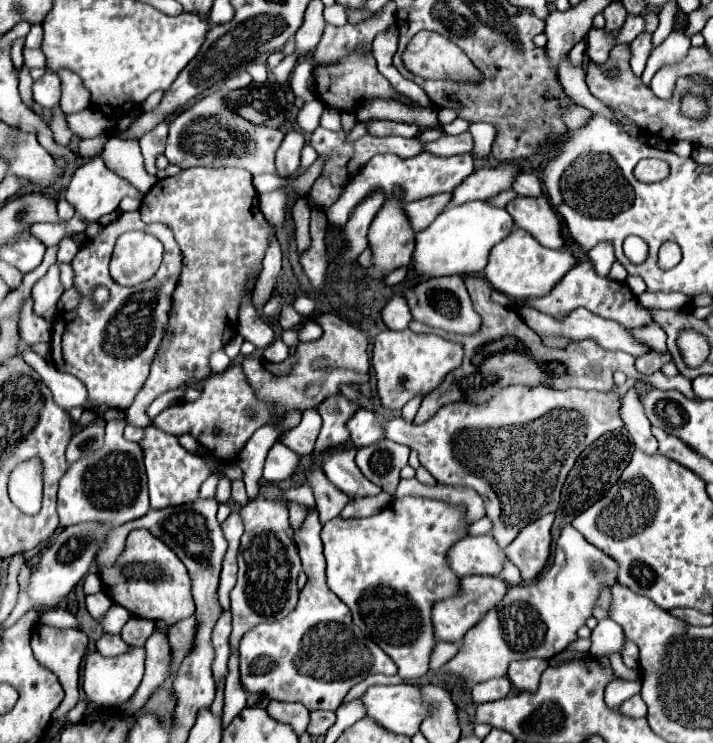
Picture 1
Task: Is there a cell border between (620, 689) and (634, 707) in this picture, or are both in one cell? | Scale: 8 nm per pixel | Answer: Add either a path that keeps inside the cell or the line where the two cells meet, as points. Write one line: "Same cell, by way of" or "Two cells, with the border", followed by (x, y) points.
Two cells, with the border (619, 708), (627, 699), (630, 699), (634, 695), (641, 693)

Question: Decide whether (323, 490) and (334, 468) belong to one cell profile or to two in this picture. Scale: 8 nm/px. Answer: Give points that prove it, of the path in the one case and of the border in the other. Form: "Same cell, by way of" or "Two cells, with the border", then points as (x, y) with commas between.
Two cells, with the border (323, 472), (326, 478), (350, 500)

